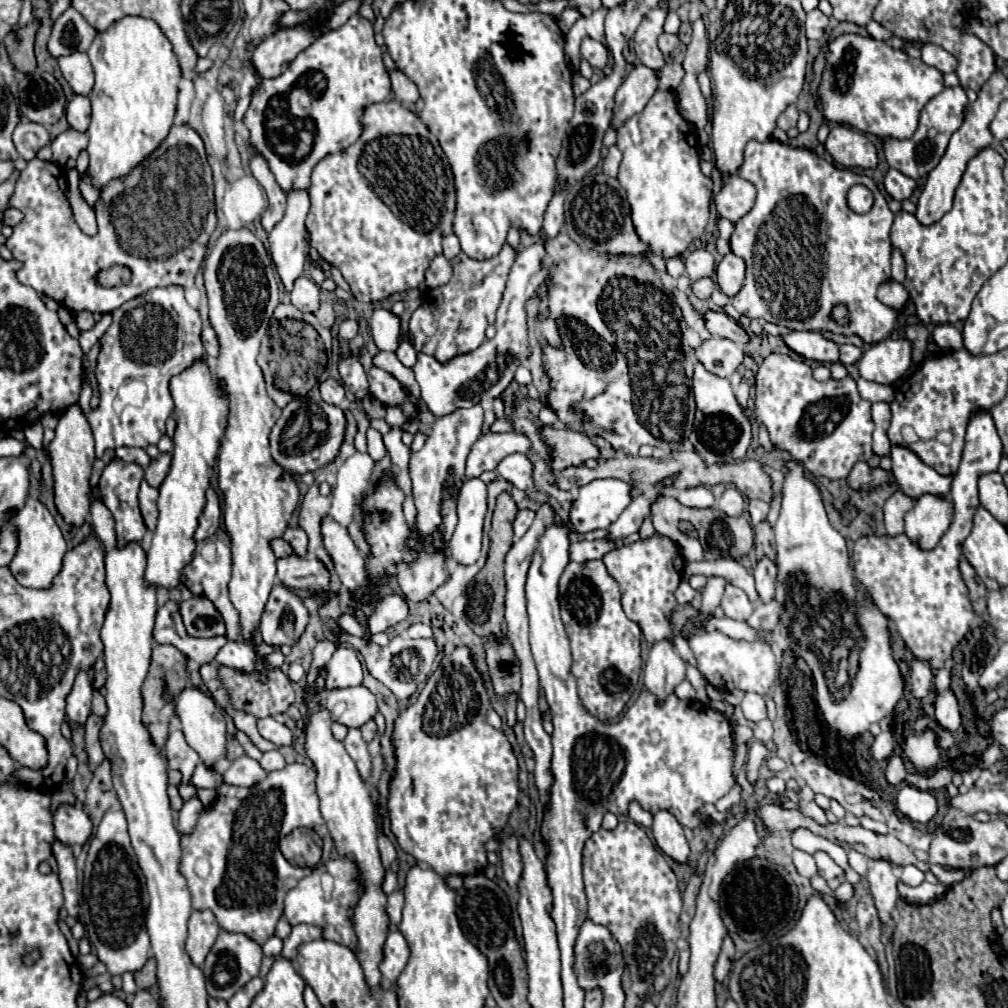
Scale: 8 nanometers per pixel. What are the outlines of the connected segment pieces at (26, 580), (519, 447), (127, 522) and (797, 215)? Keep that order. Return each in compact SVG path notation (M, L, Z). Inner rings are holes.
M29 497L21 511L9 515L9 523L15 525L17 531L19 531L19 549L17 549L13 563L9 565L11 573L27 589L47 589L47 587L51 587L53 577L59 575L59 571L63 567L63 555L67 553L67 543L63 539L59 525L55 523L53 515L35 497Z
M487 433L481 435L467 457L467 479L481 477L485 471L495 471L497 463L511 453L527 453L529 439L521 433Z
M113 459L105 469L103 475L99 479L99 491L101 491L101 499L107 505L107 509L111 511L113 519L115 519L115 533L117 533L117 547L125 547L129 543L141 543L143 535L147 531L143 517L141 517L141 509L139 509L139 501L137 501L137 493L139 493L139 483L143 479L145 471L143 467L139 467L137 463L125 463L121 459Z
M775 139L749 141L737 175L757 187L757 199L753 209L735 223L733 235L729 239L731 251L739 255L747 265L745 285L733 297L733 307L741 315L747 315L751 319L761 317L791 331L829 329L833 333L857 335L867 345L883 341L897 321L897 313L875 297L879 283L891 277L889 229L893 225L893 213L889 211L887 201L873 183L873 179L851 169L835 167L809 149L791 147ZM857 183L869 187L875 195L875 205L865 215L857 215L847 207L847 191L851 185ZM837 305L847 307L849 315L845 325L839 325L831 317Z

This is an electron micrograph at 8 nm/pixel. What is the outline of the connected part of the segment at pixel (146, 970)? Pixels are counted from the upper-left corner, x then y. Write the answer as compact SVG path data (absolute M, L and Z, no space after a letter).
M149 959L149 961L145 963L145 967L135 973L135 983L137 983L139 989L147 989L147 991L149 991L153 985L157 985L157 979L155 979L155 961L153 961L153 959Z

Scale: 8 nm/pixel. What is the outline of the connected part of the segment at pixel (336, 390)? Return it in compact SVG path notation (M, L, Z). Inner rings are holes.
M333 377L323 381L319 391L321 391L321 399L325 403L331 403L331 405L339 405L345 399L345 387L337 379L333 379Z

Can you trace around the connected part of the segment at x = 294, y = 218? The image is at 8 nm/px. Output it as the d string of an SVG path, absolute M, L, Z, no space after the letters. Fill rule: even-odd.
M289 191L287 211L283 219L269 231L269 251L287 291L291 291L293 281L303 275L307 259L307 245L303 241L307 211L309 211L309 193Z

